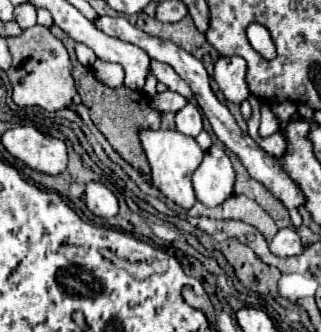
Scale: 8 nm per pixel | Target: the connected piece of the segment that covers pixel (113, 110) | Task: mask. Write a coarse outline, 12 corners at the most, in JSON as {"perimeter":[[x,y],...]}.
{"perimeter":[[75,56],[73,78],[93,124],[141,174],[141,130],[161,114],[145,94],[109,88]]}

